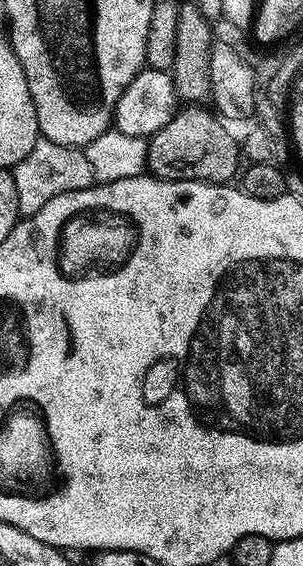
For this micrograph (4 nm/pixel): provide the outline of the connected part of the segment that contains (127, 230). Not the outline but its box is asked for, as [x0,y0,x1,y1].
[53,206,140,283]

